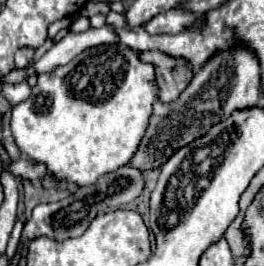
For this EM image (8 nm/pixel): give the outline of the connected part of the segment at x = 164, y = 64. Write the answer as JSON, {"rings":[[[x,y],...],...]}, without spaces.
{"rings":[[[161,51],[139,53],[139,57],[143,61],[155,65],[159,101],[171,103],[171,101],[179,99],[183,87],[187,87],[187,83],[191,83],[191,79],[193,79],[193,67],[191,67],[191,63],[187,63],[187,59],[163,55]]]}

